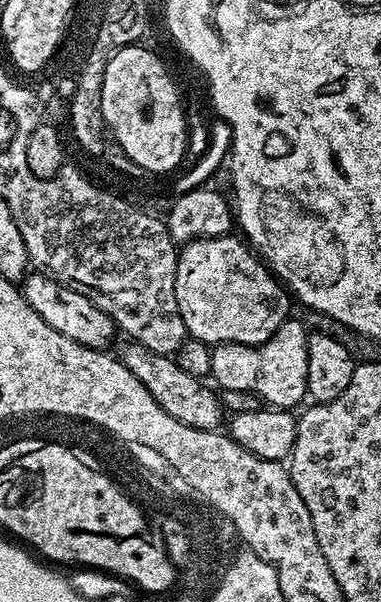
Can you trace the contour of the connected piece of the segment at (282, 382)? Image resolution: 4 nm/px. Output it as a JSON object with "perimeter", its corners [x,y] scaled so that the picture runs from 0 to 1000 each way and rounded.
{"perimeter":[[[764,525],[680,575],[580,571],[556,580],[551,626],[567,628],[583,646],[633,646],[677,656],[703,676],[774,678],[785,666],[806,661],[808,560],[811,548]]]}

